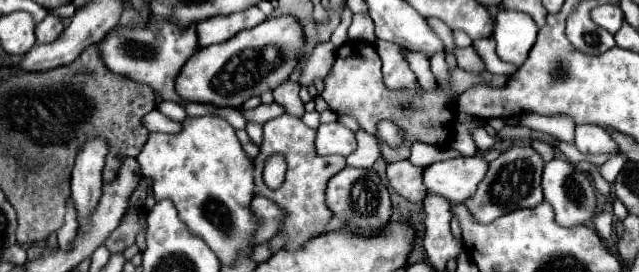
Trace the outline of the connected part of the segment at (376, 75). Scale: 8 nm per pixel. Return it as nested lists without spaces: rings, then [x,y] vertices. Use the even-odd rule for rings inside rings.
[[[347,41],[345,45],[341,45],[337,49],[337,59],[335,65],[331,69],[331,73],[325,77],[325,89],[321,93],[321,97],[327,101],[329,109],[339,113],[339,115],[351,115],[359,121],[359,125],[371,133],[377,143],[379,143],[379,151],[383,155],[383,159],[387,163],[393,161],[403,161],[409,157],[411,145],[413,143],[427,143],[427,145],[443,145],[451,139],[453,133],[453,121],[455,121],[455,101],[457,97],[467,91],[471,85],[477,83],[485,83],[485,85],[503,85],[503,77],[495,79],[495,75],[491,75],[489,71],[475,75],[475,73],[467,73],[459,67],[449,71],[449,85],[451,85],[451,95],[443,89],[437,87],[433,91],[425,91],[423,95],[417,91],[409,91],[409,89],[387,89],[383,79],[381,79],[381,59],[375,51],[373,43],[367,41]],[[379,121],[391,121],[395,123],[401,131],[403,131],[403,143],[399,147],[391,147],[387,143],[383,143],[377,137],[377,123]]]

